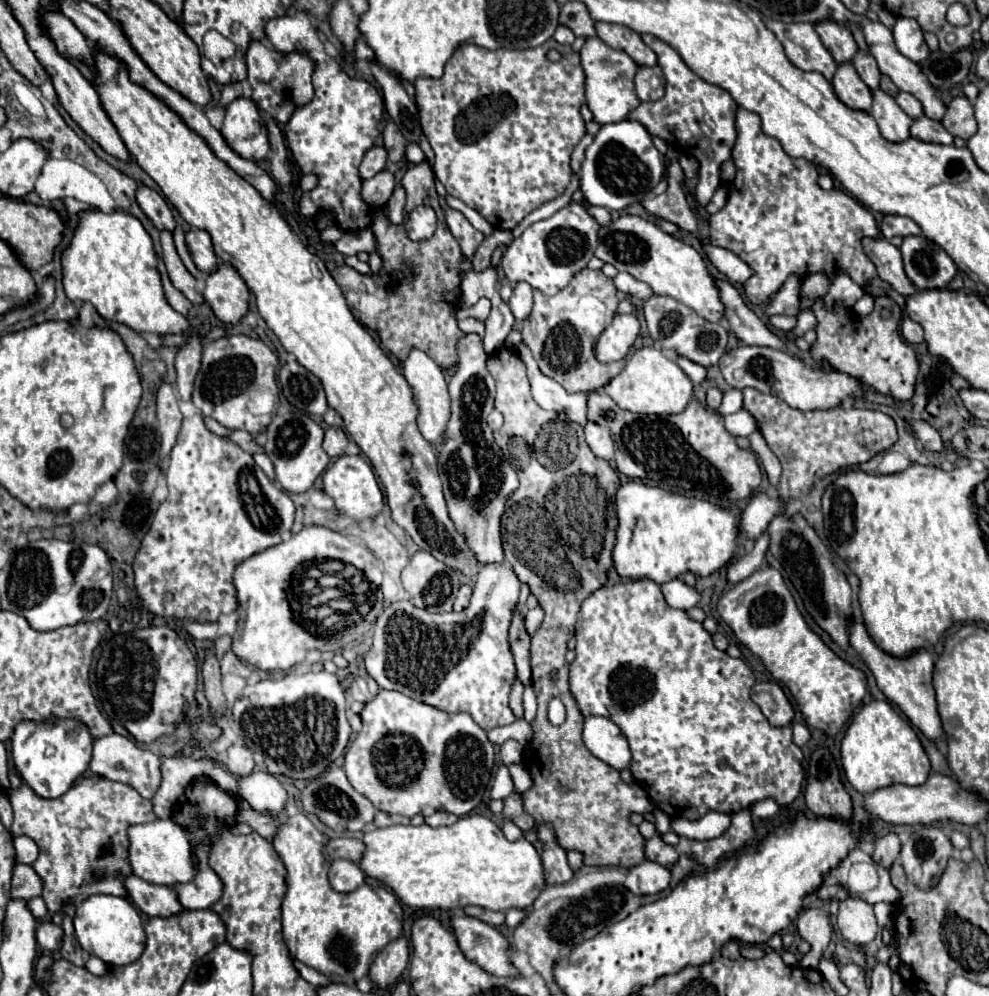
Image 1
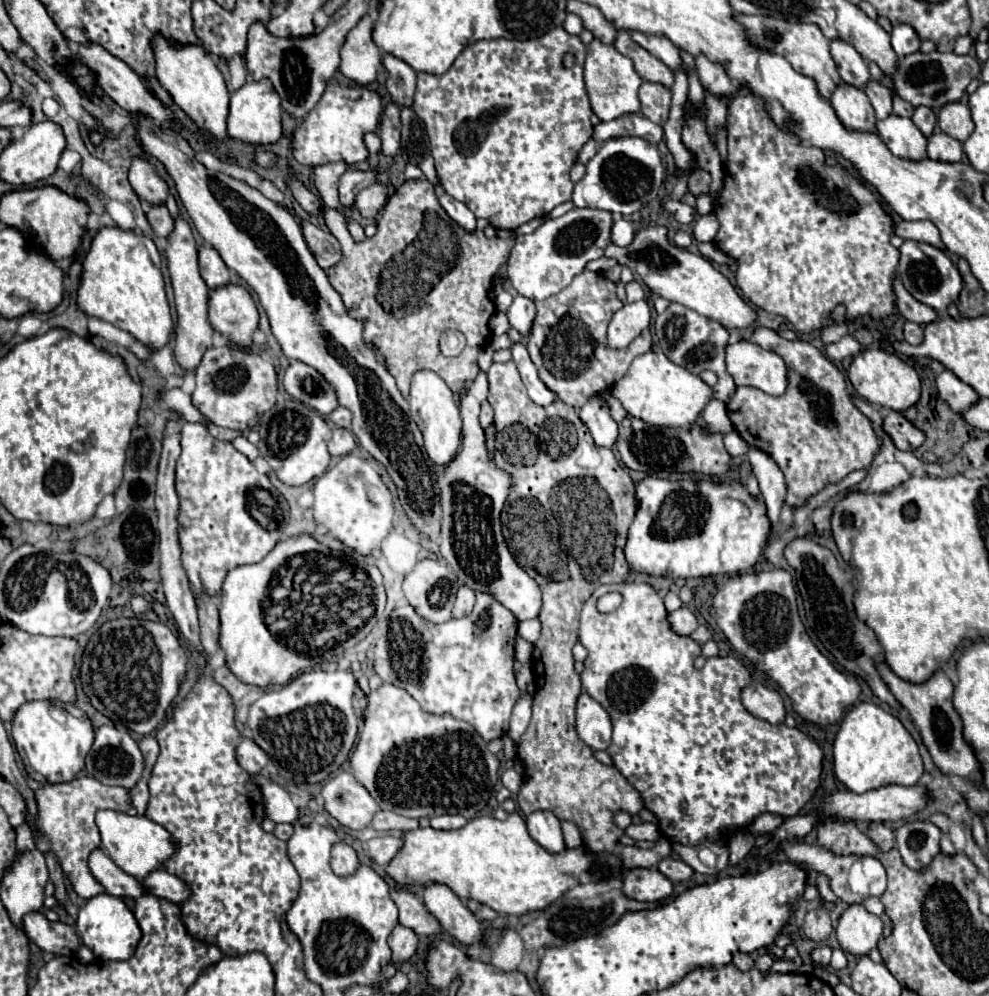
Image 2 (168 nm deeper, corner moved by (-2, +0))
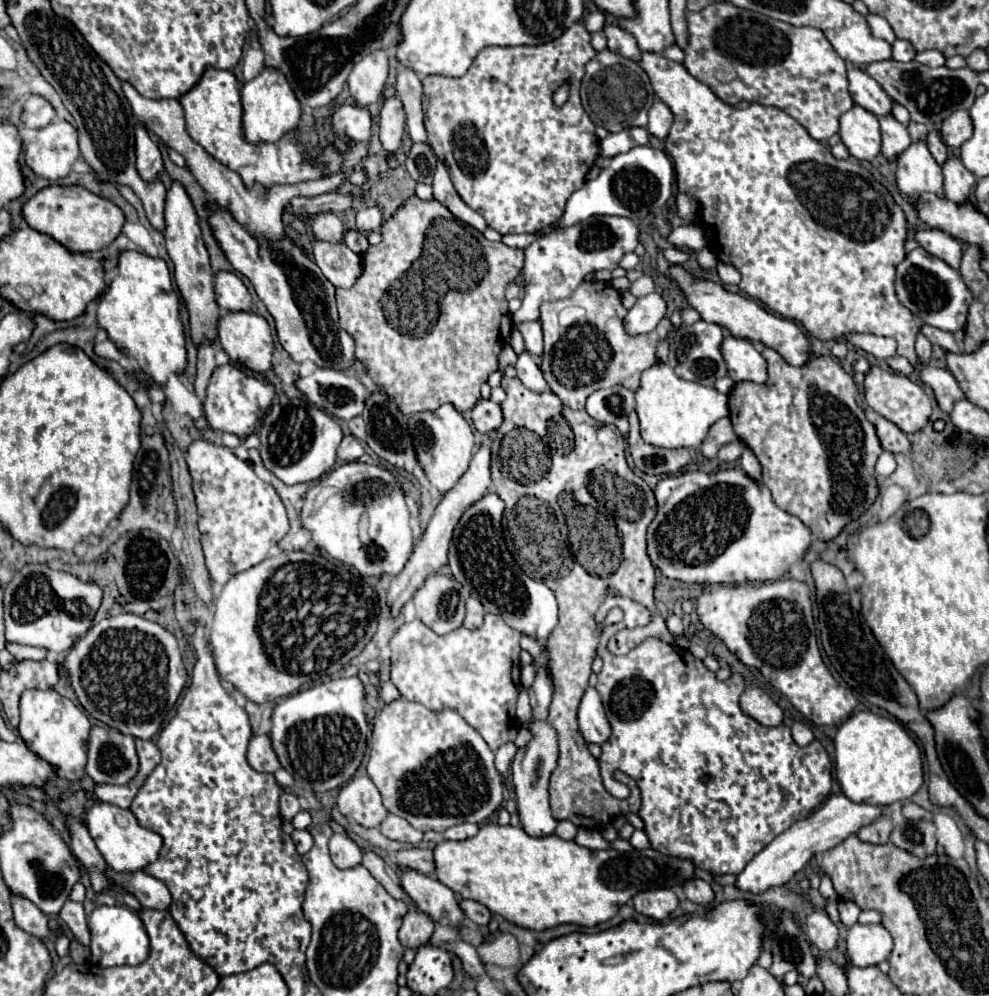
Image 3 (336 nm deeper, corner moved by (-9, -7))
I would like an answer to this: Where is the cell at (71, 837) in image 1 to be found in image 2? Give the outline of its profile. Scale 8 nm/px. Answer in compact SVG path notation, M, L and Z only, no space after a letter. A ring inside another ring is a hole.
M76 777L68 783L40 787L36 791L36 801L38 801L38 819L34 821L34 825L38 825L38 829L48 837L52 849L58 855L58 863L62 871L68 875L74 891L82 899L90 899L94 895L104 893L102 885L94 879L94 875L88 869L90 851L100 847L100 833L94 823L94 815L100 809L114 809L136 815L134 807L130 805L128 791L124 787L102 785L94 777Z

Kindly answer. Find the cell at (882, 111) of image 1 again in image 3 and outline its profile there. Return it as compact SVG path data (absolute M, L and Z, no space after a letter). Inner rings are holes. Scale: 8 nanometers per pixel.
M917 140L897 156L897 186L907 196L919 196L921 192L943 192L941 166L931 156L925 142Z

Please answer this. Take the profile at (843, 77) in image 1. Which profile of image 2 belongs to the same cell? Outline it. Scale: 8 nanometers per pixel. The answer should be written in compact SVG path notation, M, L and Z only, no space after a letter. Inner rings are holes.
M840 83L830 99L836 117L850 131L872 131L876 127L874 109L864 89Z

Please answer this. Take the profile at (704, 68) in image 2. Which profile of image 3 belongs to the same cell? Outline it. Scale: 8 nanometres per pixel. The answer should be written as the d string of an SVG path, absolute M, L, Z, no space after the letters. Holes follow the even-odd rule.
M721 2L709 4L709 8L701 12L689 12L687 30L689 46L685 50L685 68L699 82L707 84L719 100L731 106L743 100L777 106L793 116L815 140L831 138L839 130L839 116L853 106L853 98L847 90L847 64L833 52L833 46L817 28L793 28L781 20Z

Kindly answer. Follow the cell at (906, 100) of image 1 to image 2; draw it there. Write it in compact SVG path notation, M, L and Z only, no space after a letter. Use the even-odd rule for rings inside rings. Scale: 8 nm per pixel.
M918 107L912 115L912 121L924 133L924 137L930 137L930 133L934 133L934 129L936 129L936 115L932 109Z

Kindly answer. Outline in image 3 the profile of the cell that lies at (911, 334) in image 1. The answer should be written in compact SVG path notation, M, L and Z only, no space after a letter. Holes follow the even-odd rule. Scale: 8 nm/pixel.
M921 332L917 334L915 350L917 350L917 356L919 356L923 362L929 362L929 356L931 356L931 342L929 342Z

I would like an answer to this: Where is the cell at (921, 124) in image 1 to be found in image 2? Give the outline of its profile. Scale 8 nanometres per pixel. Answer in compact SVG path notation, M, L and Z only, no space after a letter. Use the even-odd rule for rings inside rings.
M934 133L932 137L928 137L928 157L944 163L962 161L962 143L944 133Z

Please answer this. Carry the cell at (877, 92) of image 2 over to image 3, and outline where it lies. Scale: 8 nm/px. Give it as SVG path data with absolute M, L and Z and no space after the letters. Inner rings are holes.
M893 114L881 116L879 122L881 122L881 136L883 136L881 152L889 160L897 160L897 156L911 144L907 128L901 122L897 122Z

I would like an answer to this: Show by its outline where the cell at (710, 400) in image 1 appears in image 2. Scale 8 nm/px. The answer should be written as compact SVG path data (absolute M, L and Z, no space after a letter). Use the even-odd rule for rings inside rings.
M712 399L712 401L706 405L702 417L704 417L704 423L706 423L706 431L708 431L708 433L726 435L726 433L730 433L730 431L734 429L734 427L730 425L728 415L726 415L726 405L724 405L722 401L718 401L718 399Z

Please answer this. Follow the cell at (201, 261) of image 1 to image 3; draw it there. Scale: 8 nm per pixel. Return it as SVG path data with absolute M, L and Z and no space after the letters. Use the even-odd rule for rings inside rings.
M219 270L213 276L215 298L223 310L251 310L251 294L233 272Z

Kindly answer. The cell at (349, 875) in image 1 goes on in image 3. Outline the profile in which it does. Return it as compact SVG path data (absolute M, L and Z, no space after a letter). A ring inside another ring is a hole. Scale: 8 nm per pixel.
M333 834L331 836L329 852L331 852L331 858L333 858L335 866L341 868L341 870L355 868L363 860L363 850L349 836L343 836L343 834Z

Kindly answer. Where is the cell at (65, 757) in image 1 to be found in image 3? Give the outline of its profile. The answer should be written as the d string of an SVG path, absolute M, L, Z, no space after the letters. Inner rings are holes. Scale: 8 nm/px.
M29 690L21 696L21 722L17 726L19 736L27 744L27 748L37 754L41 760L53 764L57 774L65 780L81 780L85 776L85 760L89 746L88 715L79 710L71 700L63 698L55 690Z

